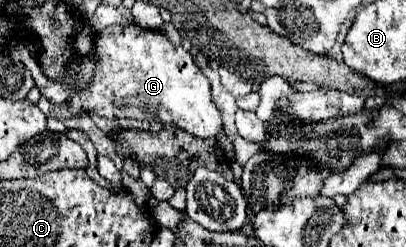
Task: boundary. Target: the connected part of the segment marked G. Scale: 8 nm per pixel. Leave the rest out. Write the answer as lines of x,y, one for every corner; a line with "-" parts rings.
111,26
97,32
91,56
99,58
99,68
91,86
67,104
73,112
93,112
105,118
135,118
173,124
201,140
217,140
223,132
223,114
211,100
207,76
197,68
193,56
171,44
157,30
141,26

